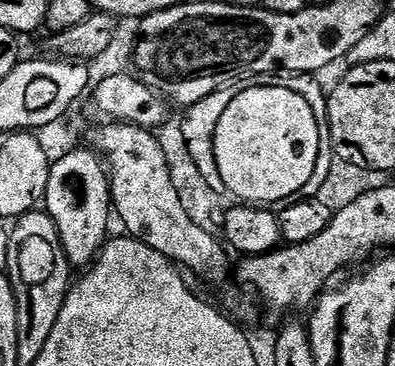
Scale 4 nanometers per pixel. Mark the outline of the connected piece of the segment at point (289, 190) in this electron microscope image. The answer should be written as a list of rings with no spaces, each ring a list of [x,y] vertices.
[[[295,87],[237,91],[218,122],[214,138],[224,188],[240,199],[237,201],[252,206],[276,206],[299,197],[314,174],[314,162],[318,162],[319,133],[314,110]]]

